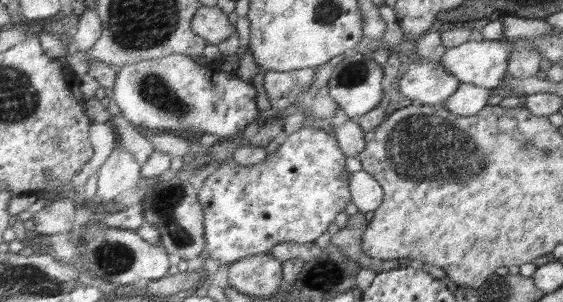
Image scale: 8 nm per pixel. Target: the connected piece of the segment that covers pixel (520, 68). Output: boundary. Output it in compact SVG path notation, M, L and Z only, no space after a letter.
M518 39L514 43L515 50L511 53L507 67L508 75L514 79L526 79L542 74L540 69L542 57L538 55L538 51L534 51L534 45L526 42L525 39Z

